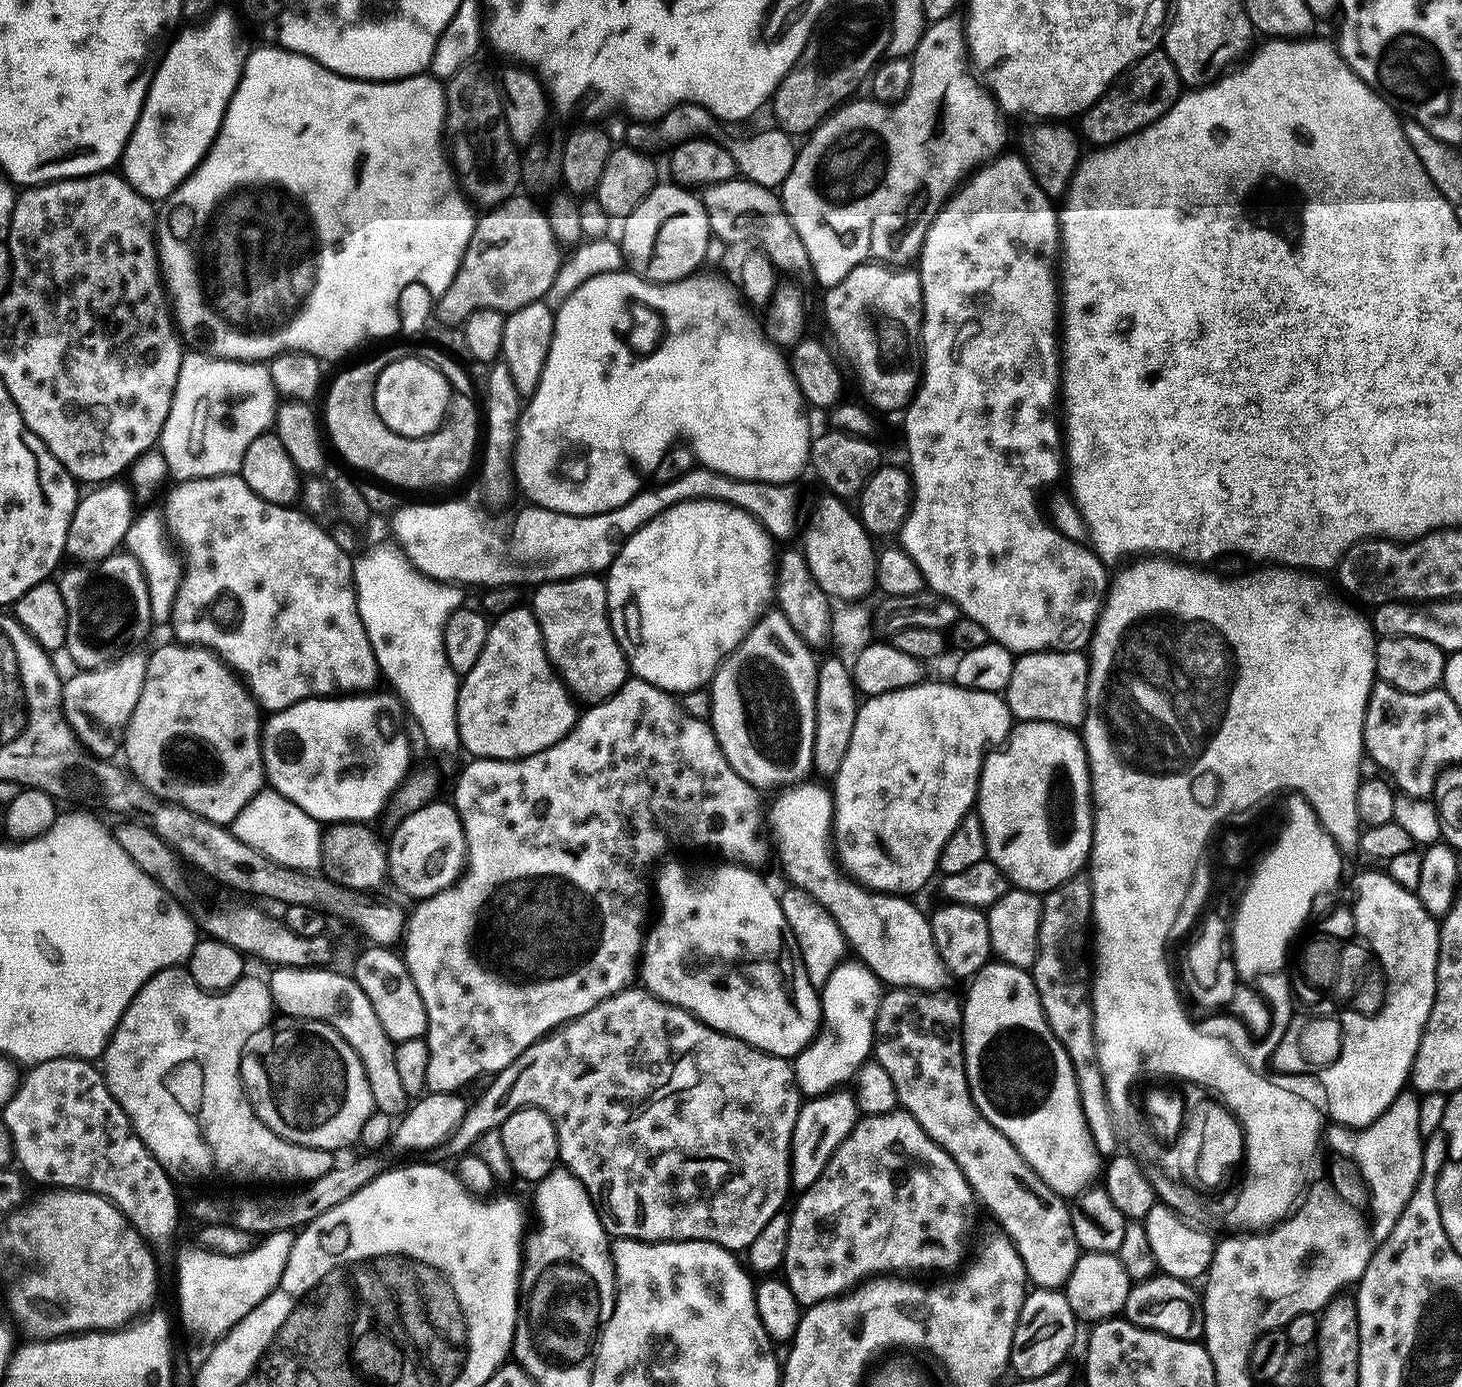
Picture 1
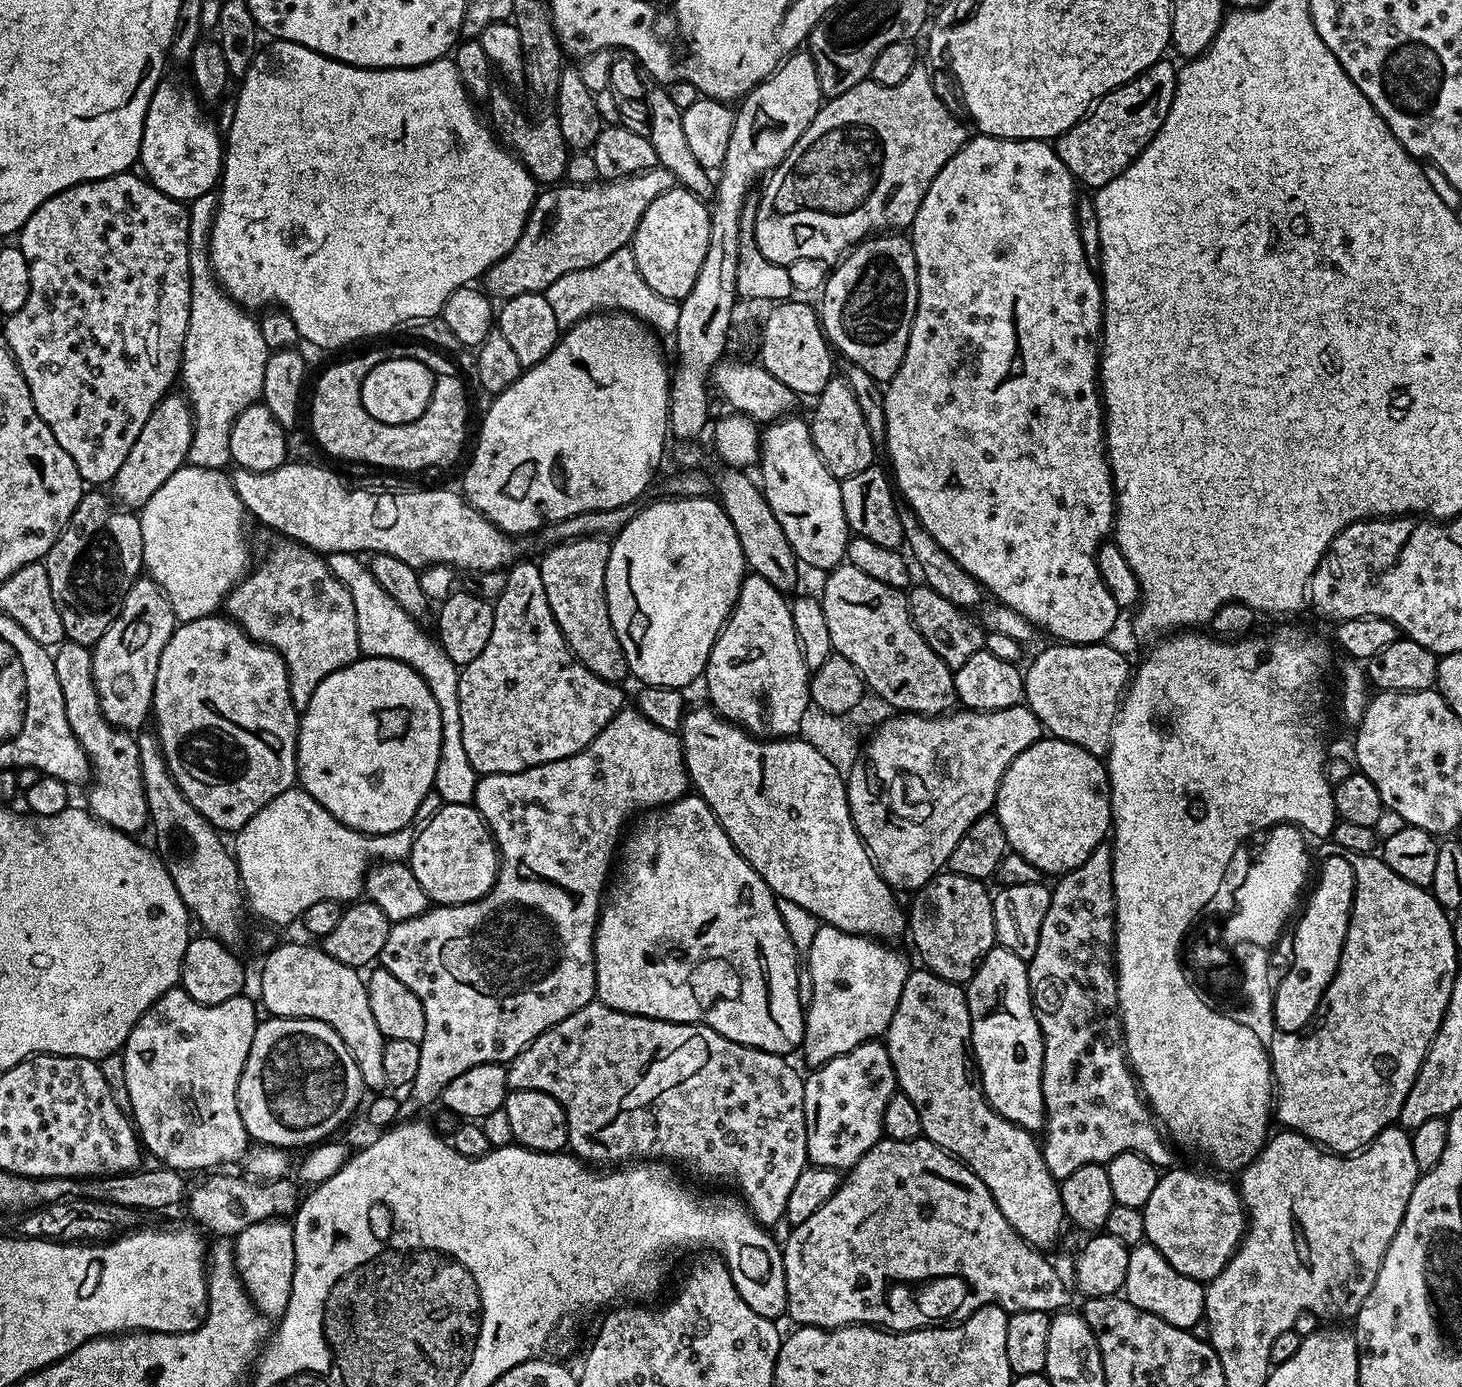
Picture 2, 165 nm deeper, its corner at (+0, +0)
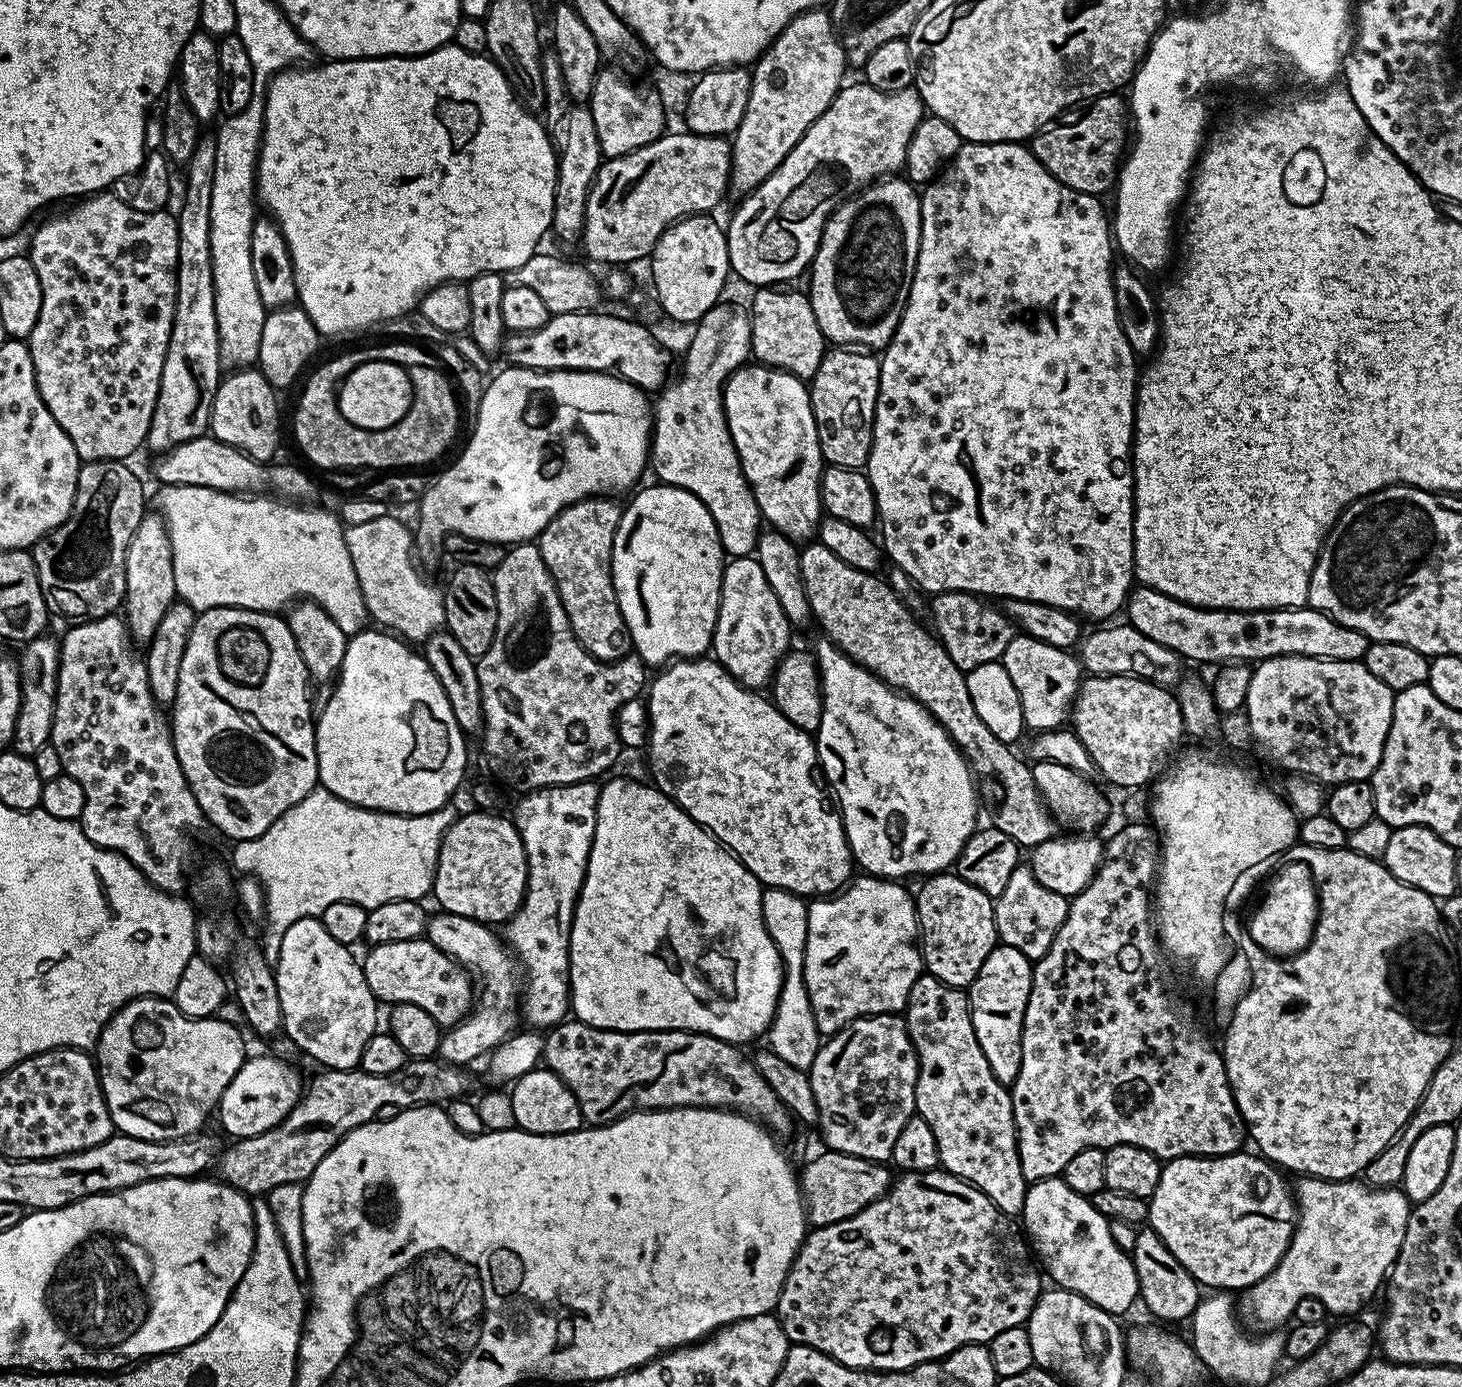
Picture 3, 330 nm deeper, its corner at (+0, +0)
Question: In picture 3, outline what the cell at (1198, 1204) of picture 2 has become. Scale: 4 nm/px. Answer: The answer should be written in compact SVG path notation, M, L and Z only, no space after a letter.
M1241 1150L1229 1156L1180 1156L1177 1160L1169 1160L1161 1167L1158 1186L1148 1200L1147 1227L1156 1231L1158 1238L1162 1238L1162 1242L1166 1242L1166 1250L1170 1250L1170 1254L1174 1254L1174 1258L1178 1258L1178 1262L1182 1262L1182 1266L1186 1266L1186 1270L1196 1280L1196 1283L1205 1289L1233 1290L1232 1288L1237 1288L1237 1290L1243 1290L1249 1288L1265 1280L1282 1262L1292 1241L1292 1236L1296 1233L1298 1209L1294 1192L1290 1184L1287 1184L1280 1175L1282 1172L1279 1167L1273 1166L1259 1154L1251 1156L1248 1150Z

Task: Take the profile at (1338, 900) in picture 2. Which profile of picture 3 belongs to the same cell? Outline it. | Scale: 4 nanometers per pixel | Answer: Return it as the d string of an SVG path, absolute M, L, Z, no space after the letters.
M1290 860L1271 880L1268 890L1247 923L1256 940L1275 952L1301 952L1312 940L1319 916L1319 892L1312 871L1301 860Z

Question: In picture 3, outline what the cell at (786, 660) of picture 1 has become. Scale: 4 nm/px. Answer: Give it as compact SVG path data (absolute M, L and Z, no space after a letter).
M755 555L737 556L729 559L724 566L722 586L720 587L720 609L718 622L712 635L711 651L716 661L746 688L760 690L771 681L785 652L789 651L788 639L794 632L786 614L782 614L782 606L778 606L778 598L774 598L774 590L770 590L770 582L766 582L766 574L762 574L762 566Z

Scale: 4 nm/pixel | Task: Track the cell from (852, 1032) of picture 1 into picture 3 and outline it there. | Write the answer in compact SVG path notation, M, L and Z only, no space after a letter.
M860 874L839 892L809 903L804 981L821 1037L841 1032L847 1024L862 1016L900 1014L907 1009L910 990L925 967L918 947L920 921L916 919L916 901L913 893L908 893L904 887L903 883L894 880Z

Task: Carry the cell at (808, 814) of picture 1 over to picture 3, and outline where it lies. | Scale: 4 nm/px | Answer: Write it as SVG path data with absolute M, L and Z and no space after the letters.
M680 658L657 672L660 673L657 674L656 681L653 684L651 681L646 688L648 706L646 753L648 752L648 768L652 771L650 780L654 787L662 794L672 797L678 807L686 810L690 818L694 818L694 822L701 824L715 840L720 841L732 855L737 856L746 866L746 870L750 870L750 874L754 874L754 878L758 878L764 888L790 890L805 898L819 898L839 892L842 882L853 879L854 861L844 833L844 824L840 821L840 813L834 807L829 793L822 787L821 781L819 779L816 781L812 777L812 771L815 773L818 768L815 739L798 726L794 726L794 722L790 722L786 714L779 712L767 695L740 684L715 658Z

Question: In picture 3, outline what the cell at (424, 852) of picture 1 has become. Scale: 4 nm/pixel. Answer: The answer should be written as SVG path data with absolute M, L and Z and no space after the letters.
M471 810L457 815L438 850L431 895L450 914L489 926L507 925L520 909L528 885L528 863L515 823L492 810Z

